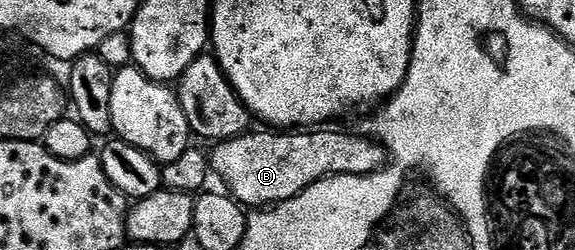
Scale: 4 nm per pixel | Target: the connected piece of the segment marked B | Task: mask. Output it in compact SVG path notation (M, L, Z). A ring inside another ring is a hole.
M250 129L234 139L225 139L216 144L209 155L209 166L223 179L228 194L249 209L264 209L288 199L295 198L320 179L330 179L333 175L370 175L381 170L387 162L386 152L380 143L364 133L348 135L345 131L325 131L329 129Z

